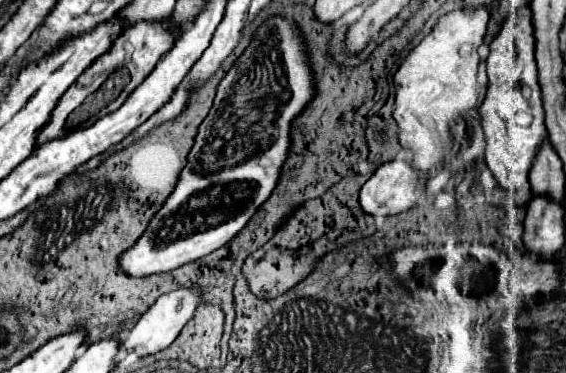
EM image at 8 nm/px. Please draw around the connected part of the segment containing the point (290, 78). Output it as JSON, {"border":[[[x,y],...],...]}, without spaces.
{"border":[[[273,17],[259,27],[247,51],[237,59],[235,69],[231,69],[217,87],[213,109],[199,125],[195,145],[187,157],[187,165],[181,171],[175,191],[167,199],[167,205],[155,215],[155,219],[151,219],[139,243],[123,253],[121,269],[135,277],[171,271],[209,255],[231,241],[241,227],[247,225],[247,219],[255,215],[259,203],[267,201],[267,195],[271,195],[289,151],[289,123],[307,107],[309,99],[313,99],[313,79],[311,67],[305,59],[303,39],[287,19]]]}

